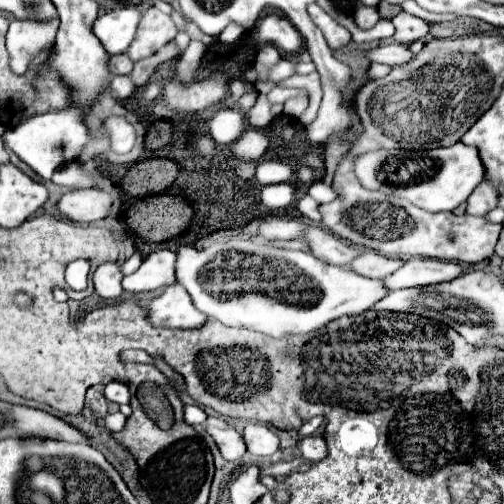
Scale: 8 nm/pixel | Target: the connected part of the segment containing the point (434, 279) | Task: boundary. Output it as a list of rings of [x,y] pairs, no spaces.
[[[414,257],[402,269],[398,269],[390,277],[386,277],[384,283],[386,283],[388,289],[424,287],[424,285],[436,285],[440,281],[442,283],[452,281],[452,279],[456,279],[460,275],[464,275],[464,269],[462,269],[460,263]]]

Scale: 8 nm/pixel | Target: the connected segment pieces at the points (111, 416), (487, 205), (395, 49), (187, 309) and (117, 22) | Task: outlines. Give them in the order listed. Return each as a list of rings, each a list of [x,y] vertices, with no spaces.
[[[108,413],[106,415],[106,427],[110,431],[122,431],[124,423],[126,423],[126,417],[122,413]]]
[[[492,181],[480,183],[474,193],[468,197],[468,213],[470,215],[486,215],[498,207],[498,191]]]
[[[388,43],[388,45],[378,45],[372,51],[368,51],[368,59],[376,63],[386,63],[386,65],[398,65],[398,63],[408,63],[414,57],[414,53],[408,49],[408,45],[400,43]]]
[[[174,283],[148,305],[148,317],[158,327],[172,329],[196,329],[206,323],[206,315],[196,311],[188,291]]]
[[[122,7],[122,9],[110,11],[96,19],[94,35],[100,39],[100,43],[110,55],[124,53],[134,41],[140,19],[142,19],[142,13],[134,11],[134,7]]]

